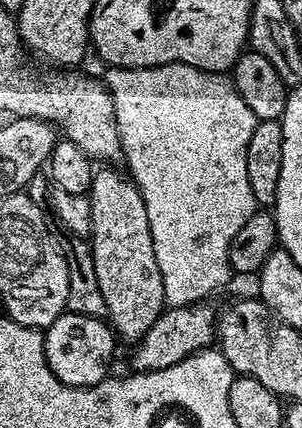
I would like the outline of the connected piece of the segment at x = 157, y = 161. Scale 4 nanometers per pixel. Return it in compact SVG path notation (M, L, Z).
M162 65L153 69L117 69L106 70L105 84L111 91L113 111L117 119L119 132L118 148L123 149L123 157L127 160L126 172L141 191L141 199L145 199L145 211L149 215L149 231L153 235L153 255L157 255L157 267L161 271L163 284L163 299L168 306L193 305L208 300L210 293L215 293L230 277L233 270L230 263L230 245L241 227L245 226L249 217L257 212L253 199L253 187L249 187L249 171L247 170L247 148L249 139L253 139L256 127L253 111L249 111L245 99L235 89L234 80L228 79L222 73L206 73L197 67L188 65Z

